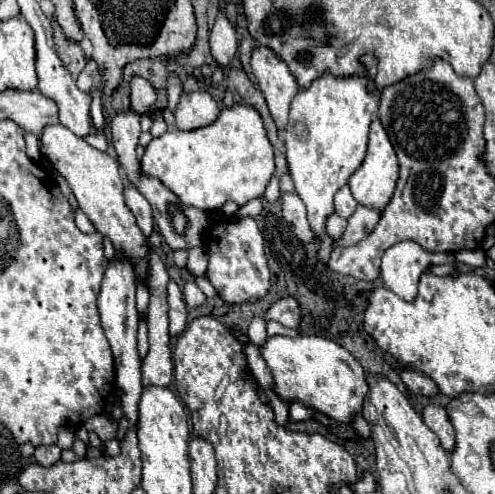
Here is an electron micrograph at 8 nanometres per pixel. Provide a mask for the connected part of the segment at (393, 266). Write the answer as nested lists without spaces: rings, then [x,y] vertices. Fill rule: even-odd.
[[[399,241],[383,253],[381,279],[387,289],[405,301],[417,297],[417,285],[429,265],[451,263],[453,253],[429,253],[415,241]]]

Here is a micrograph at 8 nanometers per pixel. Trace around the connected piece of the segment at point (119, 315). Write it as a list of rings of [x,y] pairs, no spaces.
[[[113,259],[105,271],[101,293],[99,293],[99,313],[101,313],[101,325],[105,329],[105,335],[109,339],[113,359],[115,359],[115,381],[123,389],[123,413],[125,417],[137,425],[137,403],[141,397],[141,359],[137,353],[137,325],[139,325],[139,313],[135,307],[135,273],[127,259]]]

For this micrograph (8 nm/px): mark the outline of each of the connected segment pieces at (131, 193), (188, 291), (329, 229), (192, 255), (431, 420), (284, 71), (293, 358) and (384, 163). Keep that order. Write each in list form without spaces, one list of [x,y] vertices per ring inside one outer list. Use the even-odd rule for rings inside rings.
[[[137,187],[125,189],[125,201],[127,201],[129,209],[133,211],[133,215],[137,217],[137,225],[141,227],[141,231],[145,235],[151,235],[151,231],[153,231],[153,211],[151,211],[149,201],[139,193]]]
[[[189,281],[189,283],[185,285],[183,297],[185,297],[185,301],[187,301],[189,307],[197,307],[197,305],[203,305],[203,303],[205,303],[205,295],[203,295],[203,291],[195,285],[195,281]]]
[[[335,213],[329,215],[327,221],[325,221],[325,233],[327,233],[329,237],[333,237],[333,239],[339,239],[339,237],[343,235],[345,227],[347,227],[347,221],[341,219],[341,217],[335,215]]]
[[[204,246],[189,250],[186,269],[194,277],[203,276],[208,265],[208,255]]]
[[[427,405],[423,409],[423,421],[425,425],[437,433],[437,437],[441,439],[441,445],[443,449],[449,453],[453,451],[453,443],[455,443],[455,435],[453,435],[453,427],[449,423],[449,417],[445,413],[443,407],[437,407],[437,405]]]
[[[255,47],[251,57],[251,69],[265,95],[269,113],[281,133],[287,125],[289,103],[297,95],[299,85],[291,75],[289,67],[267,47]]]
[[[273,335],[259,347],[261,357],[273,375],[273,391],[285,403],[297,401],[305,407],[331,417],[337,423],[349,423],[355,411],[361,411],[363,399],[369,391],[363,367],[355,357],[325,337],[285,337]]]
[[[375,117],[371,123],[371,131],[369,131],[369,147],[367,147],[367,157],[361,163],[361,167],[349,177],[349,187],[353,197],[357,199],[357,203],[383,211],[383,207],[389,203],[393,191],[395,191],[395,183],[399,176],[399,163],[395,149],[381,125],[381,121]]]

